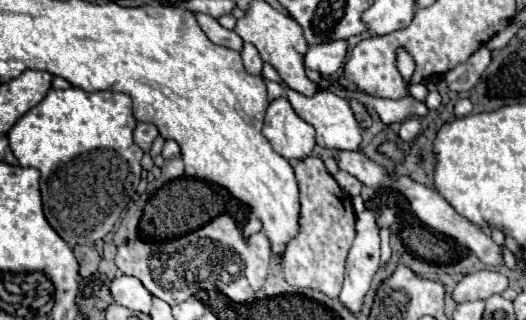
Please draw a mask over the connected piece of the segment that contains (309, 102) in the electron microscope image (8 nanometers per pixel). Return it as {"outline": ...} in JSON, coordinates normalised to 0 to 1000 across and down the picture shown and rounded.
{"outline":[[[546,278],[542,297],[546,297],[546,316],[553,322],[557,347],[576,378],[584,378],[587,391],[599,397],[603,453],[610,453],[618,466],[663,466],[663,472],[683,466],[686,397],[683,397],[679,372],[671,366],[671,347],[667,347],[667,334],[663,334],[663,322],[656,309],[648,309],[648,303],[641,303],[637,291],[625,291],[625,284],[603,284],[599,297],[584,303],[584,297],[572,297],[568,284]]]}

